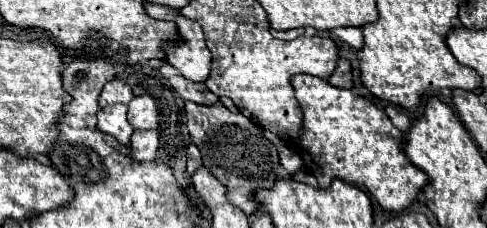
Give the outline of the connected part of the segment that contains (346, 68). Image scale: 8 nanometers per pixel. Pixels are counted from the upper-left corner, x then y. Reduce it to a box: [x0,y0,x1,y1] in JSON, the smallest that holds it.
[329,59,353,89]

